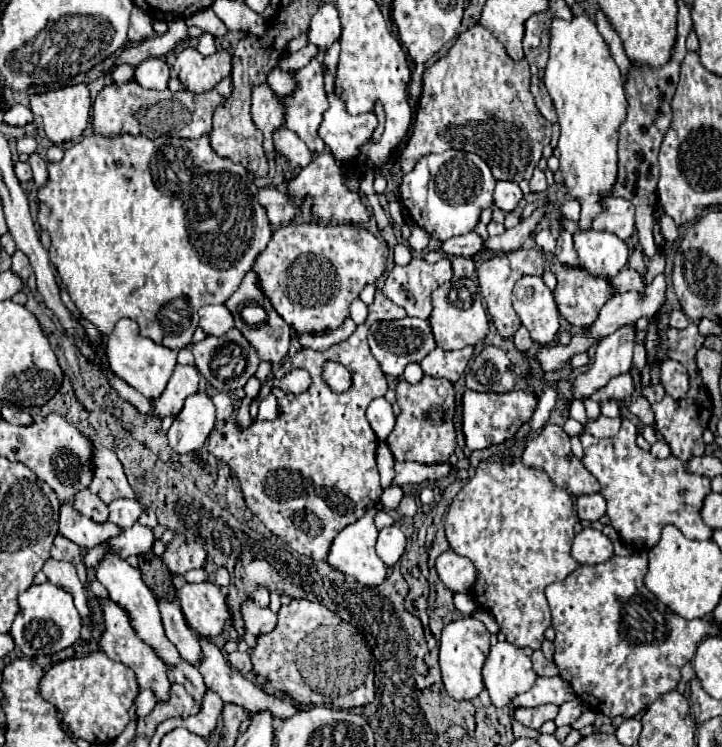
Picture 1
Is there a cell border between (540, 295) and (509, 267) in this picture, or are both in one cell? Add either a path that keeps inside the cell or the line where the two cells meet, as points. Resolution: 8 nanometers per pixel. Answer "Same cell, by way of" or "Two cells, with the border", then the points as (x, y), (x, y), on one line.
Two cells, with the border (521, 325), (519, 316), (515, 309), (513, 309), (512, 304), (512, 292), (515, 283), (525, 275), (536, 275), (543, 278)

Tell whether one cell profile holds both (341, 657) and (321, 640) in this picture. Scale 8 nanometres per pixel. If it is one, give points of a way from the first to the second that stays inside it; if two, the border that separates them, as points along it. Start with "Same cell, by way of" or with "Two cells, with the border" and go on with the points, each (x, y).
Same cell, by way of (318, 647)

